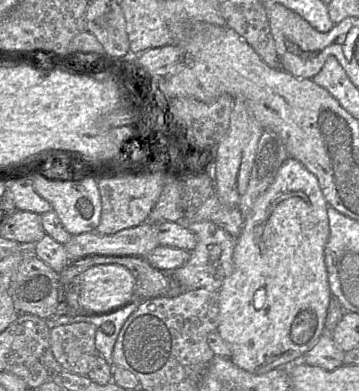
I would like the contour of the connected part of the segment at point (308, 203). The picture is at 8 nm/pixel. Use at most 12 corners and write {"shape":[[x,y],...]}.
{"shape":[[289,156],[236,237],[216,331],[300,361],[332,297],[328,203]]}

